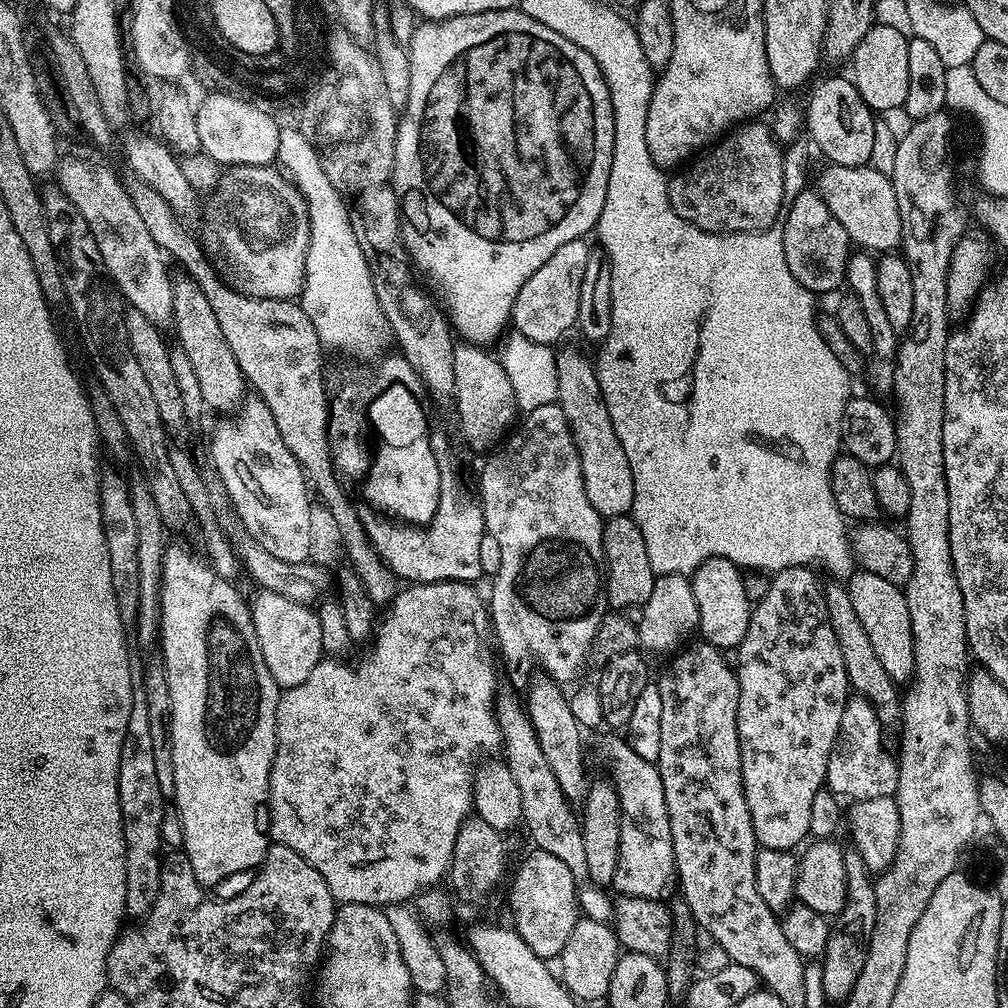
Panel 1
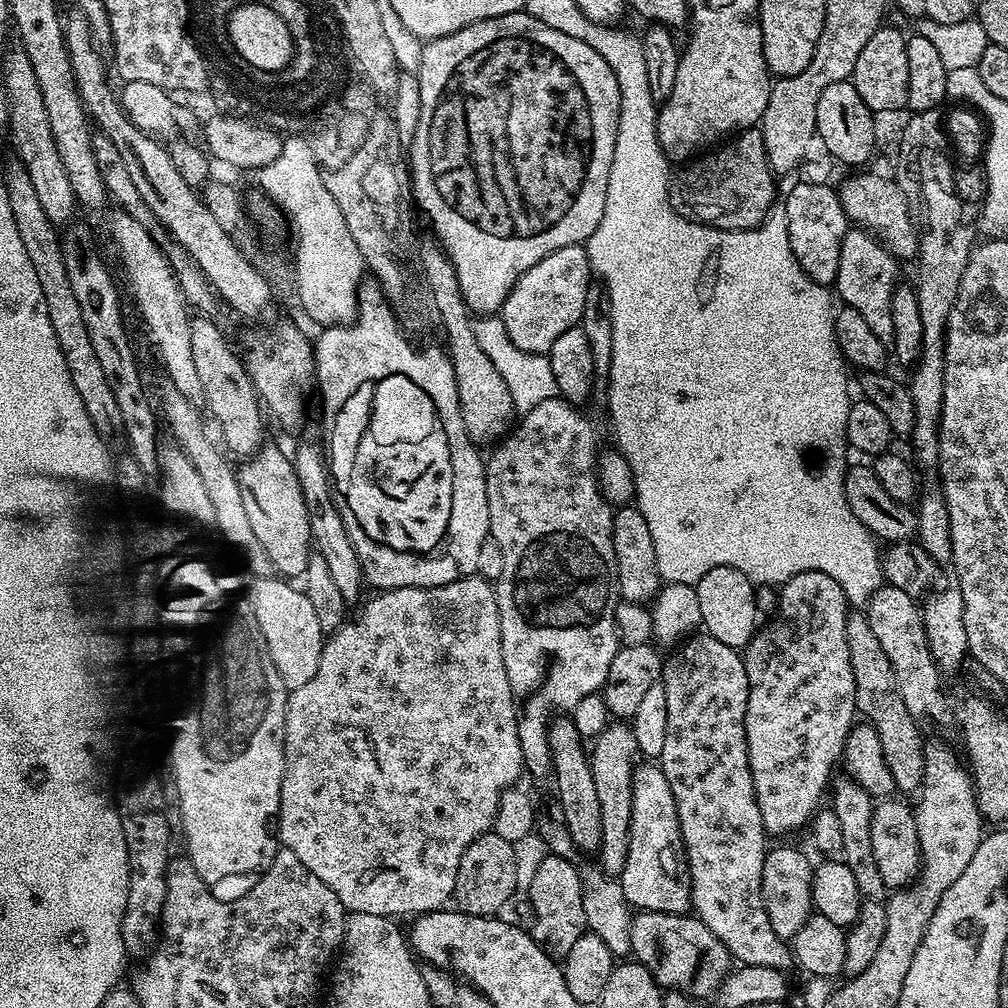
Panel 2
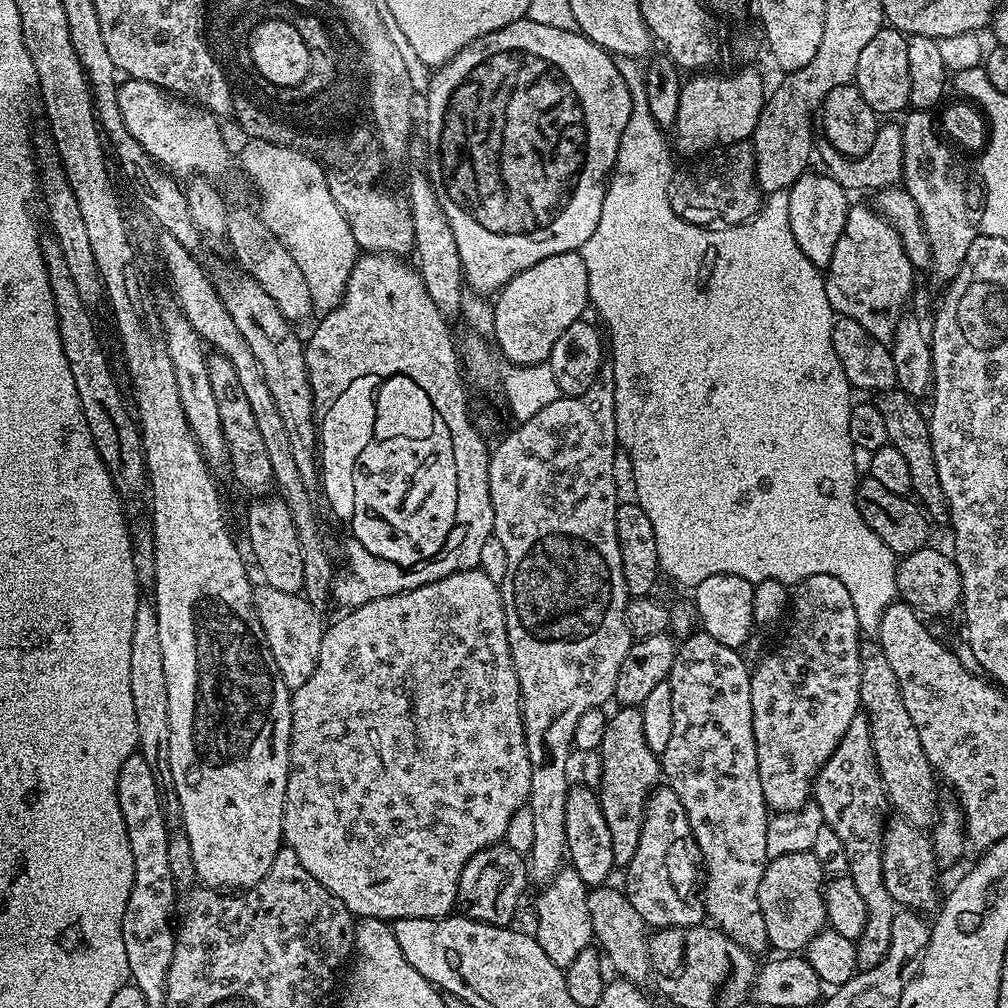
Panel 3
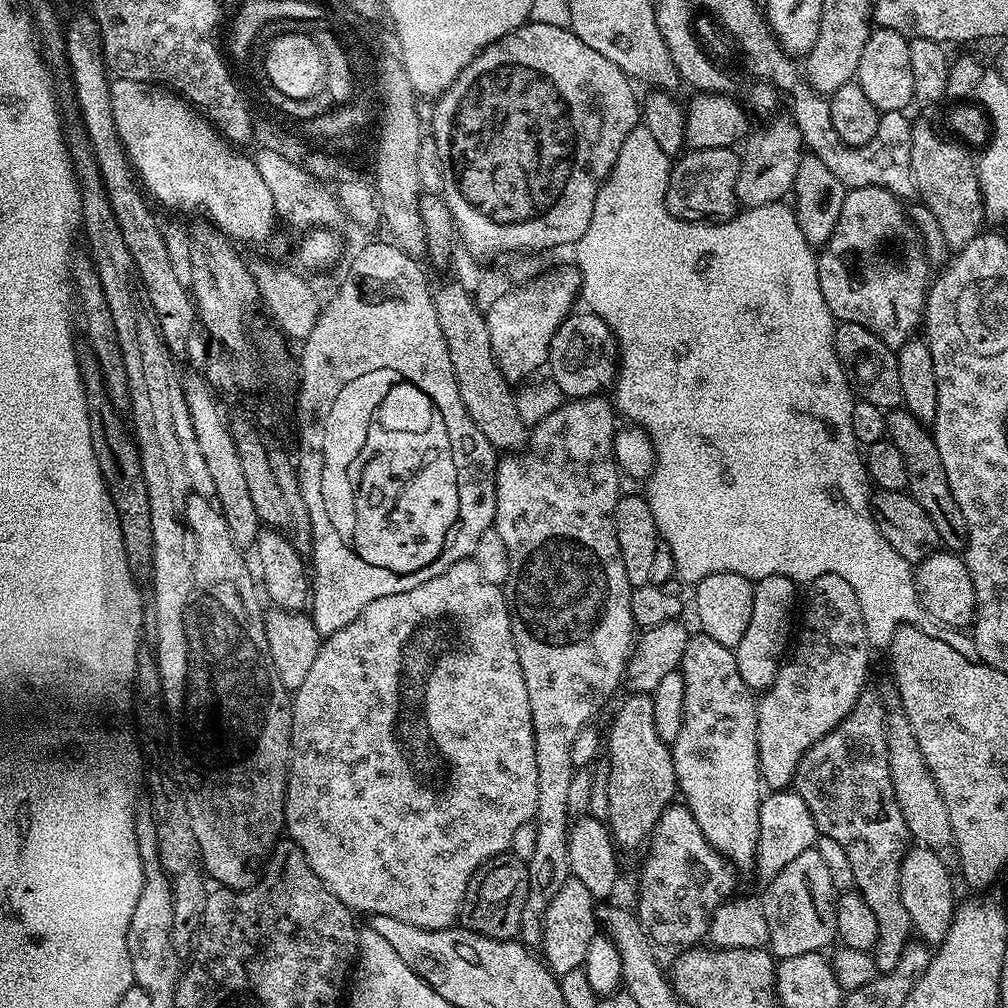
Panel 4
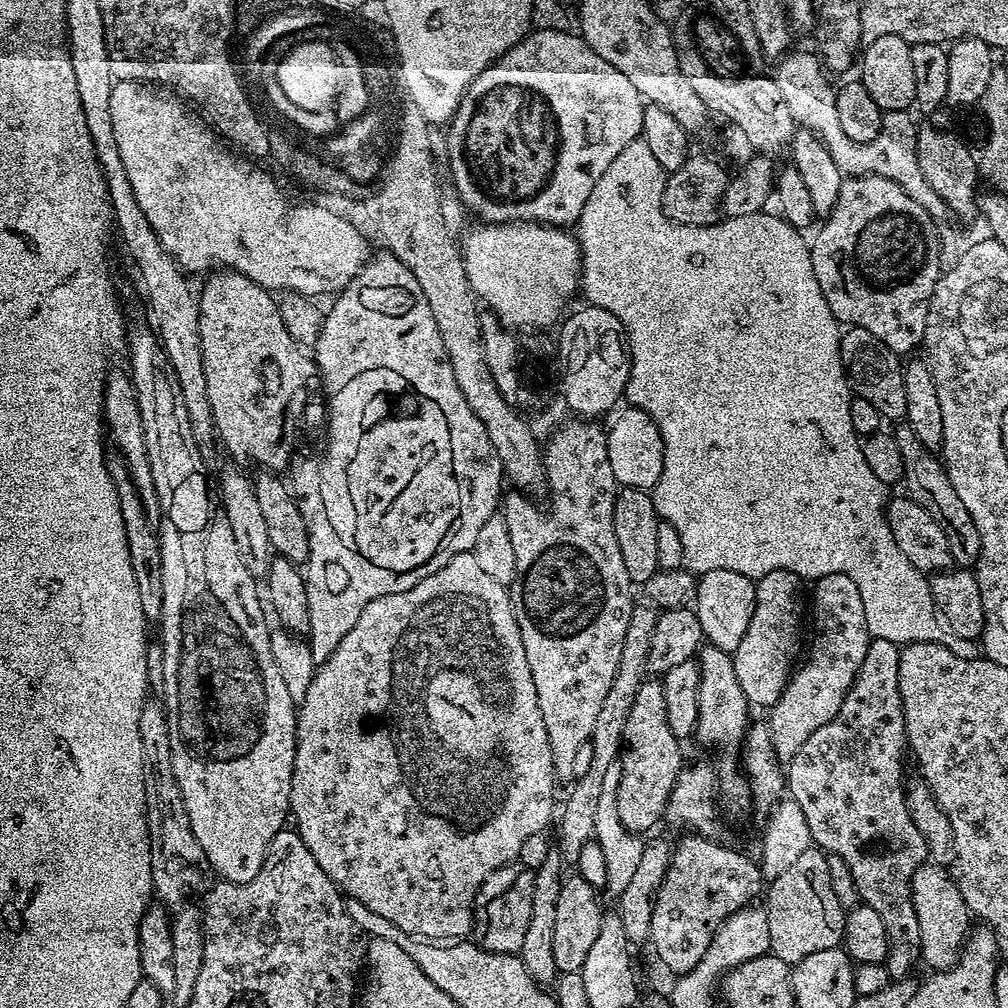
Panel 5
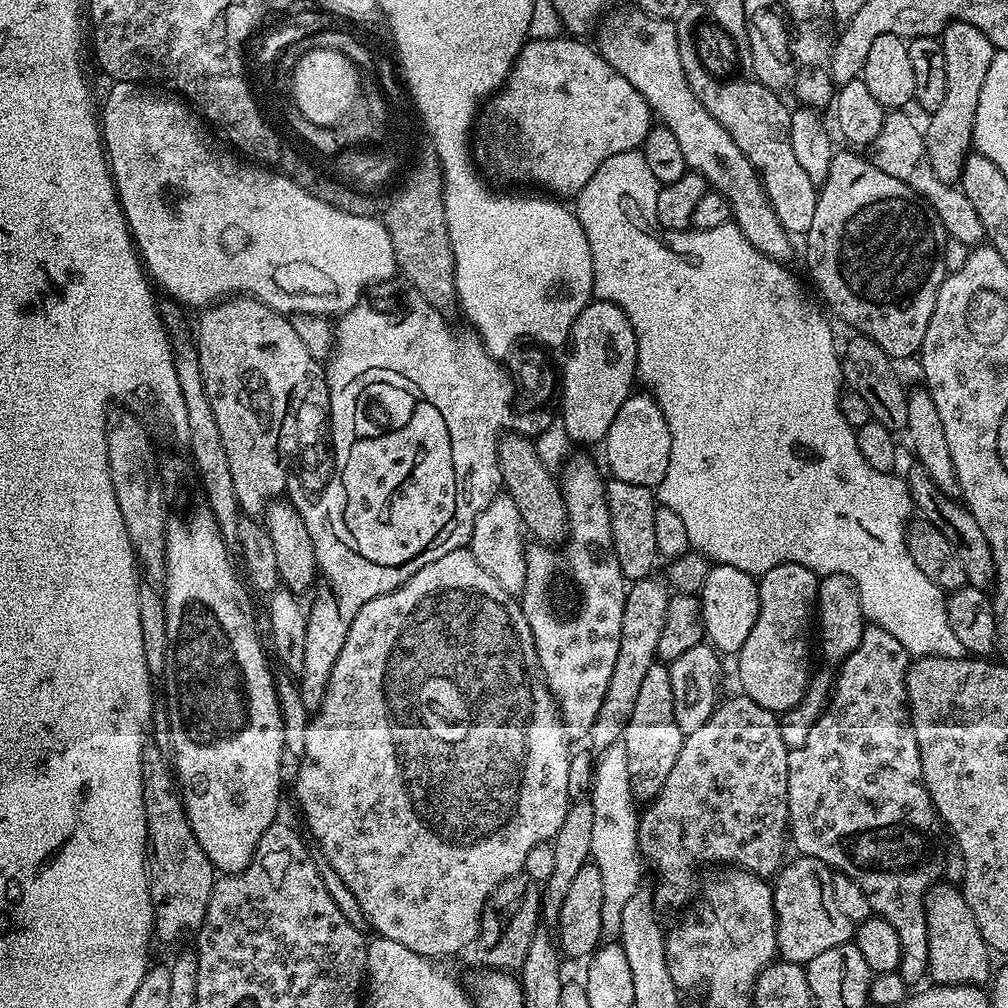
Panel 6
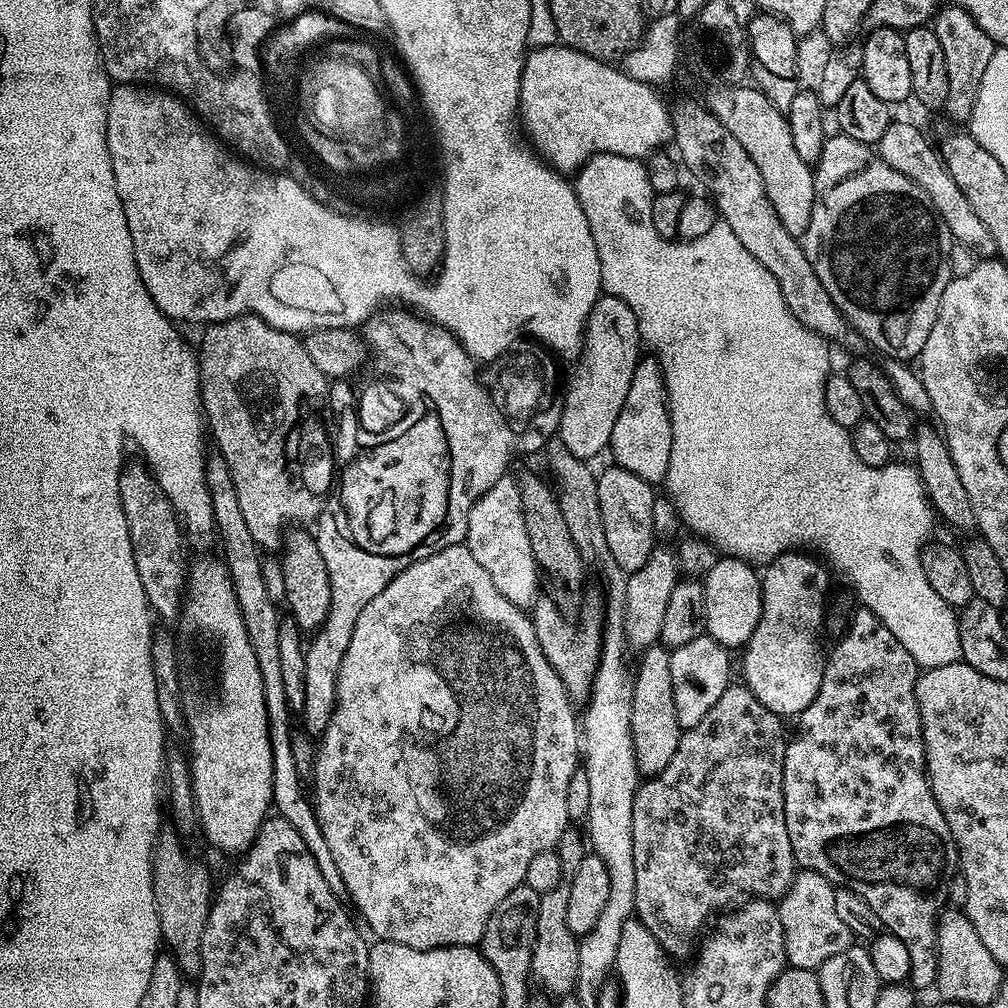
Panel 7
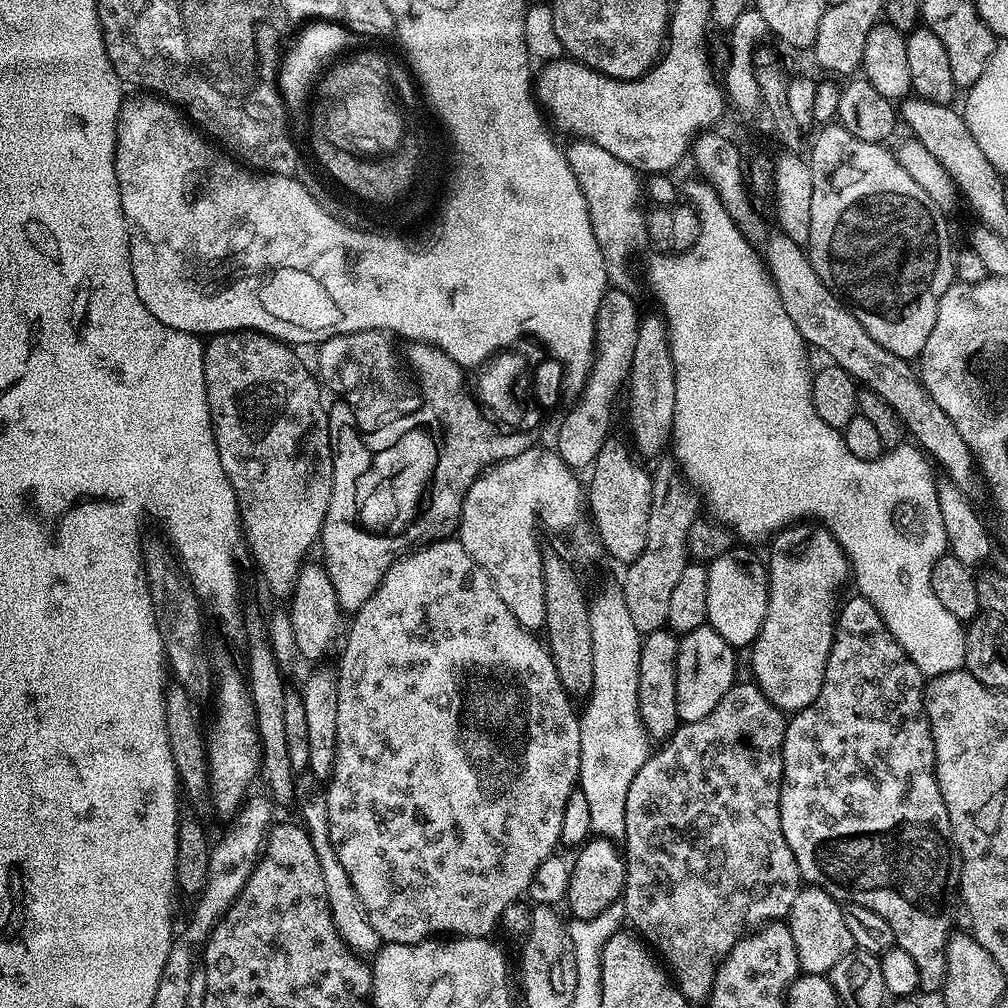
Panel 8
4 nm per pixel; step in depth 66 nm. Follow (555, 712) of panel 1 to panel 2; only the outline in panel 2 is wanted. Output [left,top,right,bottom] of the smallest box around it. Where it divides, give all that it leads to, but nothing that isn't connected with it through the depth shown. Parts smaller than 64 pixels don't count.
[548,718,602,853]

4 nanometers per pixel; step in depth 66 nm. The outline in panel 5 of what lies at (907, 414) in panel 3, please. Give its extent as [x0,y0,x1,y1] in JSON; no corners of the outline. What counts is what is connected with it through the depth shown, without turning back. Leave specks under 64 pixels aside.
[894,426,982,570]

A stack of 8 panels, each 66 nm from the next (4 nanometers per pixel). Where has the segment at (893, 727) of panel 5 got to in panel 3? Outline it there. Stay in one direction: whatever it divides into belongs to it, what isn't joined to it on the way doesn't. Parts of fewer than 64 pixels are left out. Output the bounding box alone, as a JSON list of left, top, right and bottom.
[811,714,898,969]

